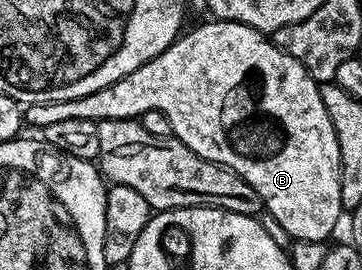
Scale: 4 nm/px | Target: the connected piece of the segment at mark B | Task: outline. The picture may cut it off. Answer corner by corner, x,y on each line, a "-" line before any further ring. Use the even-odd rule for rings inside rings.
224,21
208,22
203,24
202,27
195,28
194,31
186,30
180,37
174,39
172,45
166,51
159,53
151,61
139,65
139,69
135,69
135,73
131,73
127,77
123,77
119,81
107,85
107,89
99,89
95,93
87,93
78,99
55,101
54,103
28,104
23,111
24,122
28,126
30,123
33,127
44,129
52,125
55,121
67,121
68,119
91,119
94,121
100,121
102,119
137,119
148,111
158,111
159,113
163,113
163,117
167,117
167,121
171,121
171,129
180,143
187,145
199,157
203,157
212,163
217,163
220,167
228,167
236,175
243,177
243,181
247,181
247,185
251,185
255,189
255,193
259,193
264,210
269,212
272,217
275,217
279,221
279,225
294,240
328,240
330,238
328,235
336,229
337,222
340,221
341,215
343,216
341,198
339,197
341,154
339,153
339,141
335,137
335,129
331,125
331,117
323,105
323,97
321,96
319,84
309,76
307,69
303,69
303,65
299,65
299,61
295,61
295,57
291,57
287,53
280,51
273,43
272,38
266,37
262,32
256,31
253,27
248,27
242,23
226,23

